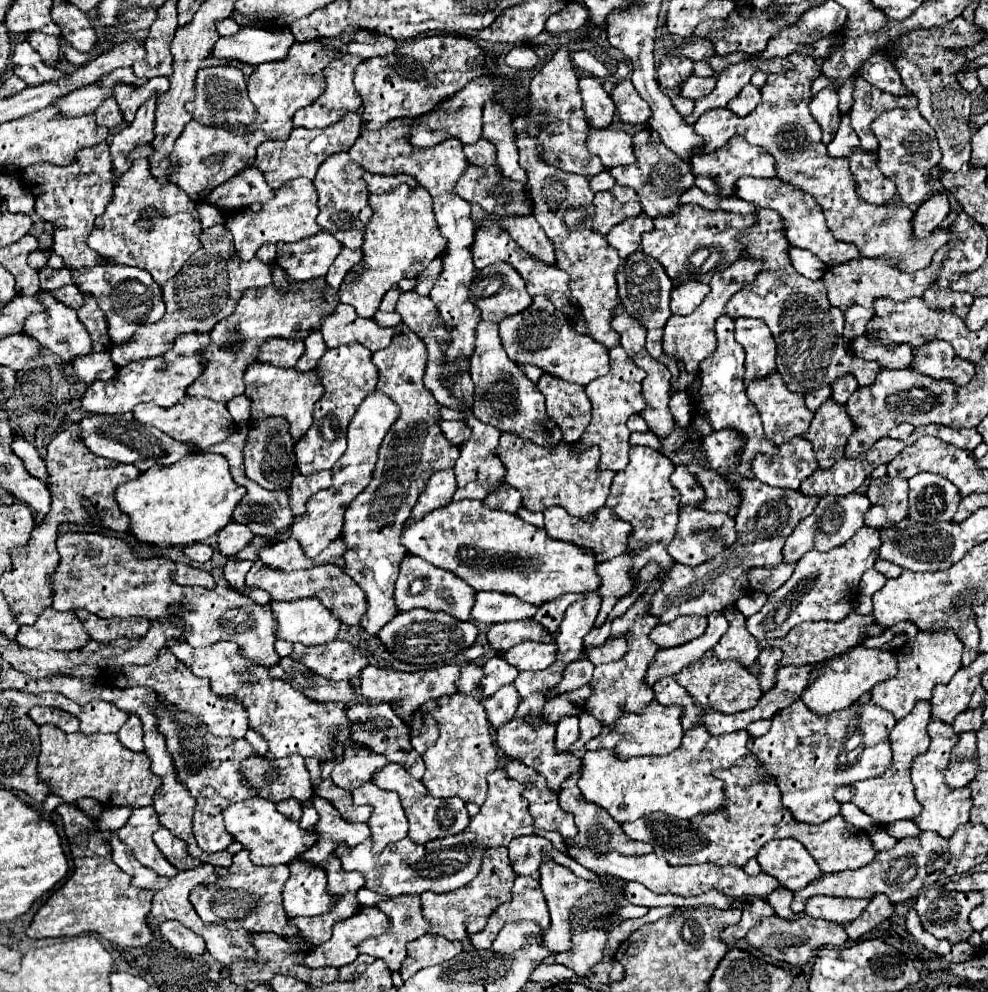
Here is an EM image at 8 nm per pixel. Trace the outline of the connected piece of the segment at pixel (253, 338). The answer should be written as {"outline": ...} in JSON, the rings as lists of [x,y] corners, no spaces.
{"outline":[[[322,278],[302,284],[290,280],[290,290],[286,294],[278,292],[274,286],[268,286],[264,290],[246,290],[234,314],[230,318],[224,318],[222,322],[218,322],[218,326],[214,326],[214,330],[210,330],[212,342],[210,350],[206,350],[210,366],[206,366],[206,370],[202,370],[202,376],[187,388],[186,395],[202,396],[222,404],[230,402],[234,396],[240,396],[244,392],[242,374],[250,362],[258,360],[258,346],[266,338],[278,336],[302,340],[308,336],[310,328],[320,328],[322,318],[332,314],[338,302],[338,290],[328,286],[328,282]]]}

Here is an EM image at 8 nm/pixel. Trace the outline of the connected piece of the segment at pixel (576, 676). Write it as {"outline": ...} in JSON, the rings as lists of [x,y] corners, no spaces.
{"outline":[[[586,652],[582,658],[578,658],[578,662],[570,662],[570,666],[566,666],[566,674],[562,676],[562,682],[558,686],[554,686],[554,690],[546,692],[546,698],[556,698],[558,694],[566,694],[570,690],[578,690],[584,684],[590,682],[592,678],[592,670],[594,664],[586,658]]]}

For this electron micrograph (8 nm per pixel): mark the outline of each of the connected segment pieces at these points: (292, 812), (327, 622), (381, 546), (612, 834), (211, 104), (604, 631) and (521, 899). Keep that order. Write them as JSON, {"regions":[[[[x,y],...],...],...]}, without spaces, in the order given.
{"regions":[[[[286,798],[286,800],[278,802],[276,808],[278,808],[286,818],[290,818],[290,820],[300,820],[300,816],[302,816],[302,808],[300,808],[300,804],[294,802],[292,798],[290,798],[290,800]]],[[[298,598],[298,600],[290,600],[290,602],[272,600],[270,608],[272,608],[274,620],[276,620],[276,636],[280,640],[300,642],[304,646],[318,646],[318,644],[336,640],[336,636],[340,632],[342,622],[338,622],[338,618],[334,618],[334,612],[326,606],[322,606],[322,602],[318,602],[318,598]]],[[[404,324],[394,328],[394,338],[388,348],[374,352],[372,362],[380,372],[376,392],[386,394],[398,408],[398,422],[388,430],[378,454],[378,462],[364,492],[360,492],[348,506],[344,516],[342,536],[346,540],[344,570],[366,592],[368,612],[360,626],[376,636],[384,624],[388,624],[398,610],[394,610],[394,582],[398,578],[400,562],[408,550],[400,544],[400,532],[418,500],[418,494],[426,488],[430,476],[438,470],[452,468],[458,458],[458,448],[452,446],[438,428],[440,412],[430,390],[422,386],[422,374],[426,364],[424,342]]],[[[580,772],[572,774],[572,776],[562,784],[562,790],[560,790],[560,794],[558,794],[560,806],[562,806],[564,810],[568,810],[570,814],[574,814],[574,820],[576,820],[576,826],[578,826],[578,834],[576,834],[574,838],[568,838],[566,842],[568,842],[570,846],[584,846],[584,848],[588,848],[588,850],[598,850],[600,854],[606,854],[606,852],[610,852],[610,850],[618,850],[620,854],[626,854],[626,856],[630,856],[630,854],[650,854],[650,852],[652,852],[652,846],[650,846],[648,842],[642,844],[642,842],[626,840],[624,830],[618,826],[618,822],[614,822],[614,820],[610,818],[610,814],[606,814],[606,810],[602,810],[602,808],[598,808],[598,806],[590,806],[588,802],[582,802],[582,800],[580,800],[580,790],[578,790],[578,786],[576,786],[578,776],[580,776]]],[[[212,66],[202,68],[196,74],[196,86],[194,86],[196,98],[194,102],[186,102],[186,110],[192,114],[192,118],[206,126],[234,126],[234,124],[252,124],[254,122],[254,104],[248,100],[246,94],[246,80],[240,68],[236,66]]],[[[610,620],[604,622],[604,626],[596,628],[596,630],[590,630],[586,634],[586,640],[584,640],[584,650],[588,648],[594,648],[594,646],[602,646],[610,636]]],[[[518,876],[514,882],[514,888],[512,888],[512,900],[508,904],[498,906],[492,912],[492,918],[488,920],[486,928],[482,932],[476,932],[474,936],[470,936],[470,942],[474,948],[488,950],[504,924],[520,922],[520,920],[538,924],[542,932],[546,932],[550,928],[546,900],[540,892],[540,882],[536,876]]]]}

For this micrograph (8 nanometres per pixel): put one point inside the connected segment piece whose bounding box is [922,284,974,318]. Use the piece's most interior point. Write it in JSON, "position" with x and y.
{"position":[939,299]}

